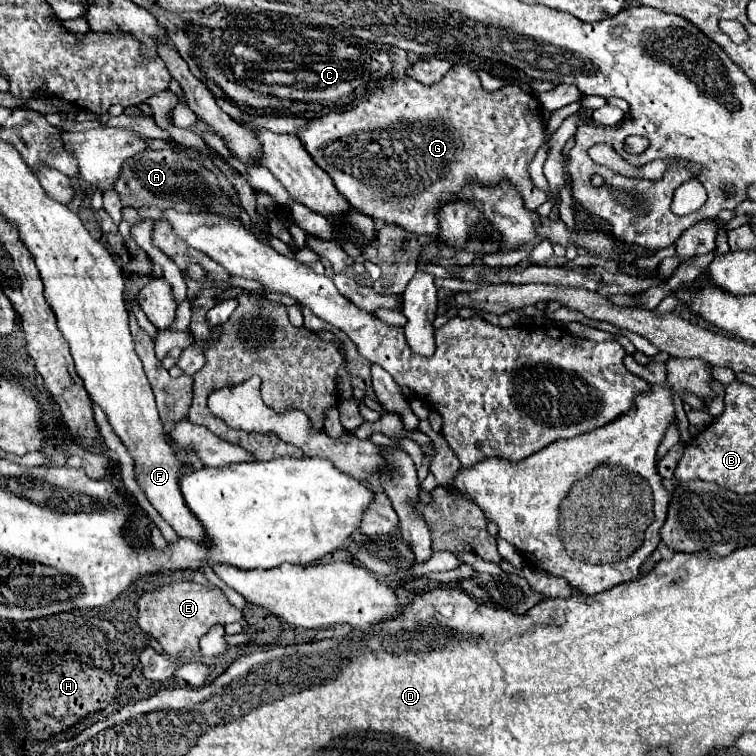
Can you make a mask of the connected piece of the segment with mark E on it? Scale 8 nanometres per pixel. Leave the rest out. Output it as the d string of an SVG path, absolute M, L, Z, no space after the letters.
M186 581L164 583L146 591L138 601L138 625L144 633L158 639L164 653L172 659L196 659L200 655L200 637L214 625L228 625L242 619L242 611L228 603L224 591L216 585L200 585Z

